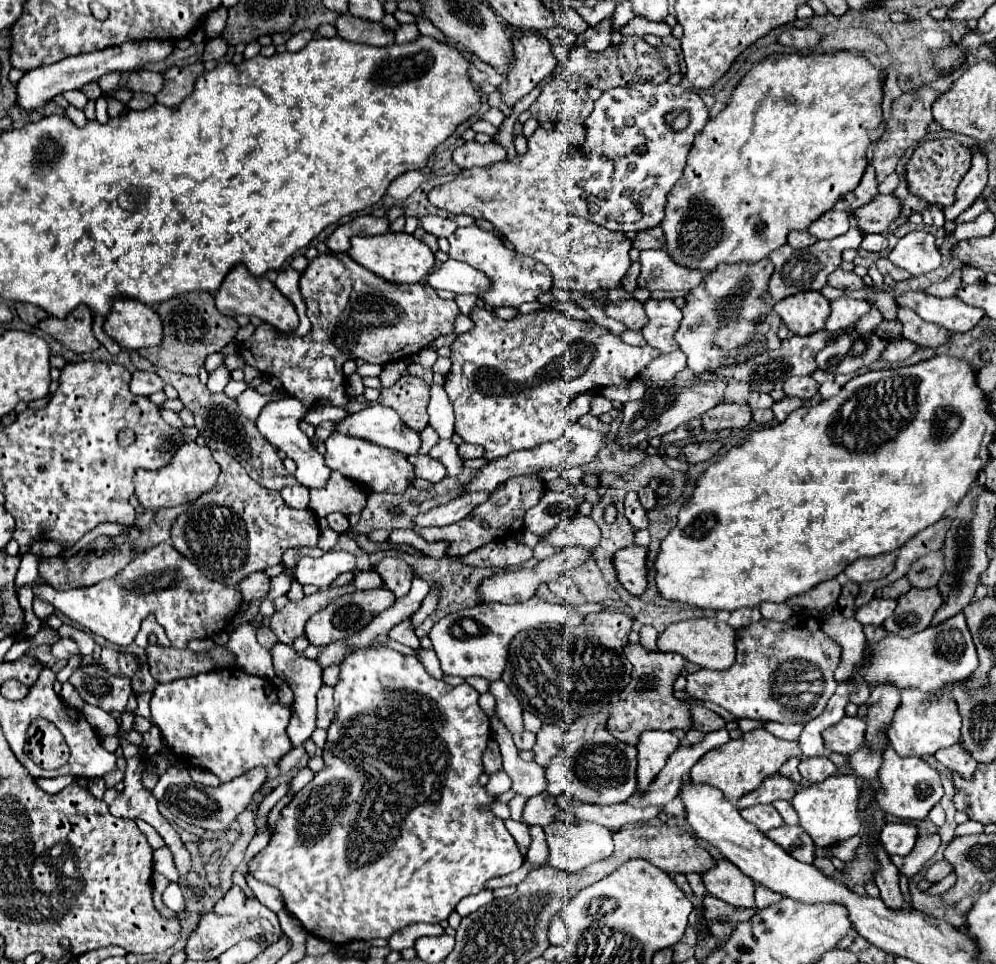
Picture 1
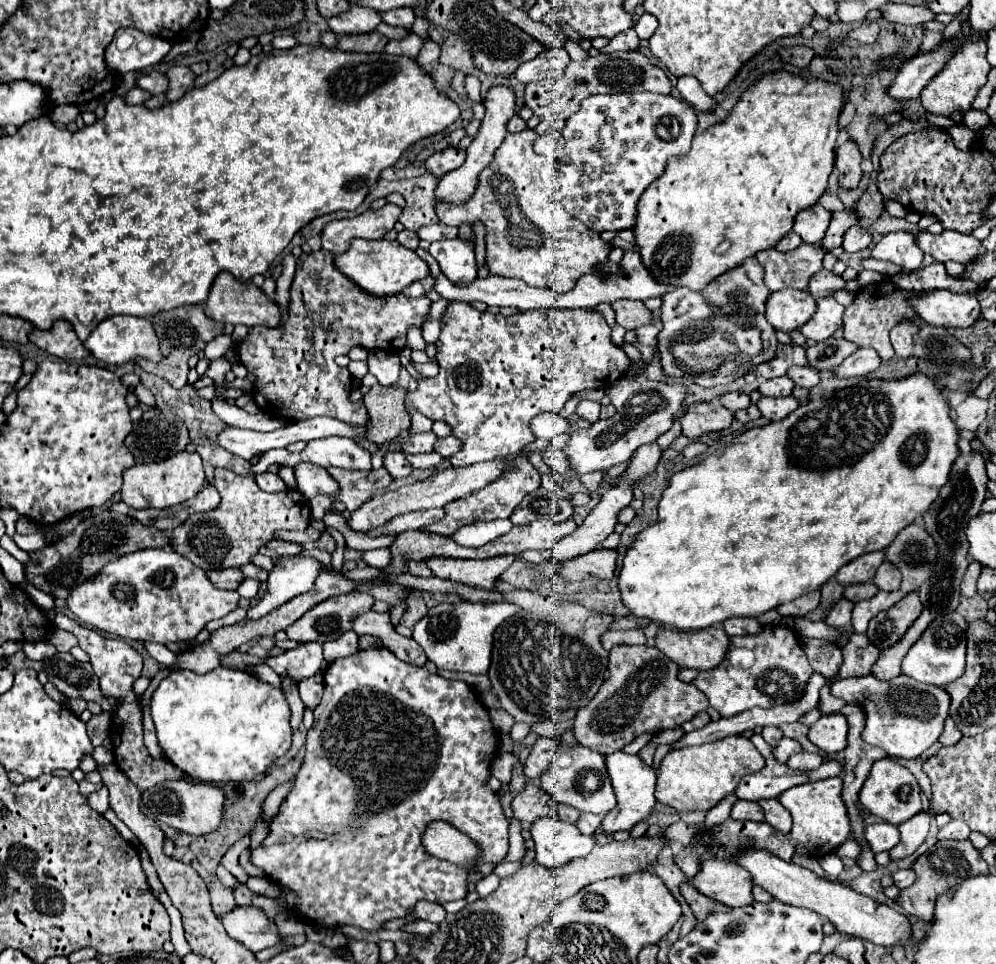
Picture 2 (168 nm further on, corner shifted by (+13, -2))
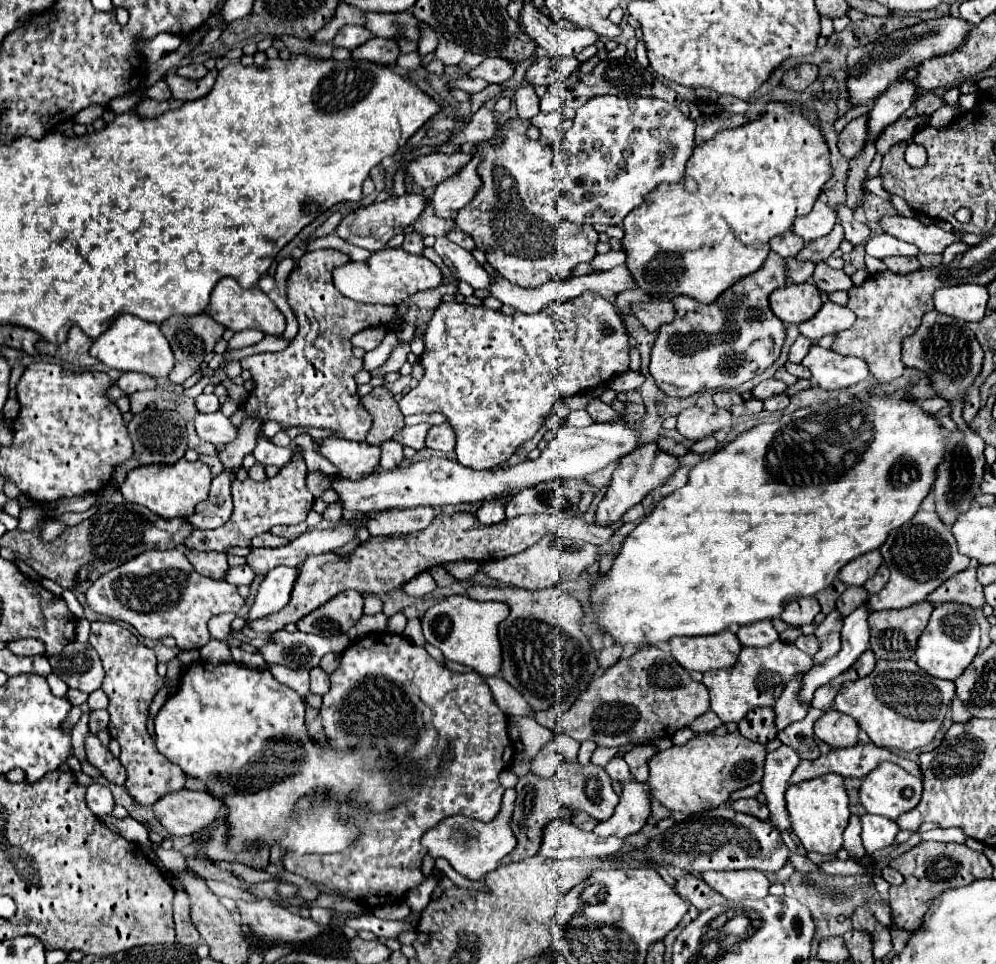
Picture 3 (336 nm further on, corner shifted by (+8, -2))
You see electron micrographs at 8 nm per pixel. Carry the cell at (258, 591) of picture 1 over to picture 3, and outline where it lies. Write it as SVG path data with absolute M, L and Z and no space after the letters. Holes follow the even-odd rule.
M185 550L185 556L195 566L195 570L207 578L213 580L225 580L229 572L227 556L225 554L213 554L213 552L189 552Z

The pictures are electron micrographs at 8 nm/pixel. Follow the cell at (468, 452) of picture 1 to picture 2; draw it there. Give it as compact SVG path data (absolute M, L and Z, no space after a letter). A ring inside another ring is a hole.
M450 434L450 436L446 436L446 438L438 438L438 440L436 440L434 452L438 452L438 454L444 456L444 458L450 458L450 456L456 454L460 448L462 448L460 440L458 440L454 434Z

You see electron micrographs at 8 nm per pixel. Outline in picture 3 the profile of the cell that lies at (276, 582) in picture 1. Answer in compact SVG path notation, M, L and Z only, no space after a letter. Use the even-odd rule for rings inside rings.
M237 566L237 568L229 568L229 574L227 574L227 580L235 586L251 586L253 580L255 580L255 572L249 568L249 566Z

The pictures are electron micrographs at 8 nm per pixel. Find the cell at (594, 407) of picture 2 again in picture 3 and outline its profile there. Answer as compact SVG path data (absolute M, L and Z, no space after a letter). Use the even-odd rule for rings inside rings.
M599 398L589 400L589 404L587 404L585 410L593 418L593 422L617 422L617 418L619 418L619 414L609 404L601 402Z

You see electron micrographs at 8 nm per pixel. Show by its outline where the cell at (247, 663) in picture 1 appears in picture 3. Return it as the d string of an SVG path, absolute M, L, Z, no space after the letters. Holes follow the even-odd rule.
M291 566L273 568L259 586L255 604L249 610L249 620L257 620L285 608L297 578L299 578L299 568L291 568Z

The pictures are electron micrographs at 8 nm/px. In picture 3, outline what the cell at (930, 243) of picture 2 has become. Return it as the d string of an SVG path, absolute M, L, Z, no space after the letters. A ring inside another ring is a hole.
M887 216L881 220L881 228L909 244L915 244L925 254L943 254L943 250L955 242L961 242L961 236L955 232L945 232L939 226L925 226L917 218L905 216Z

